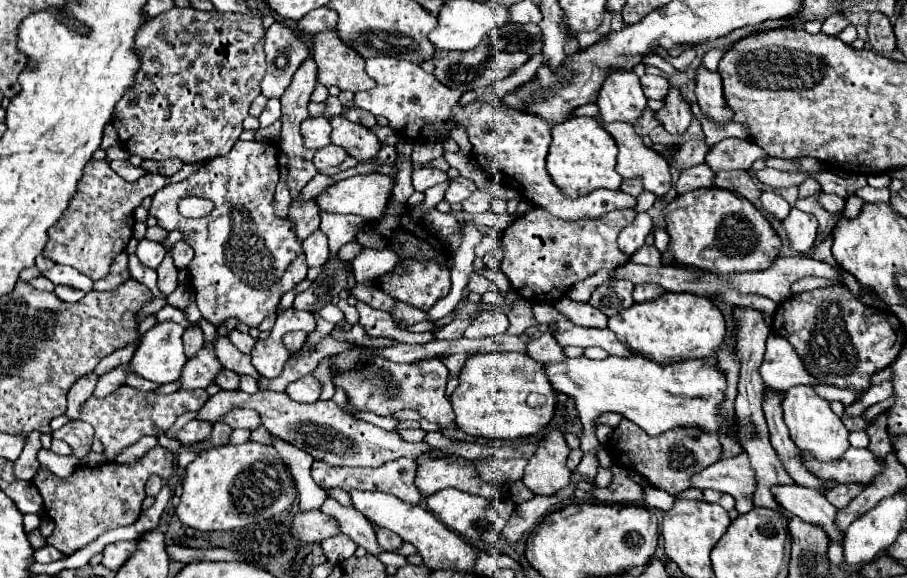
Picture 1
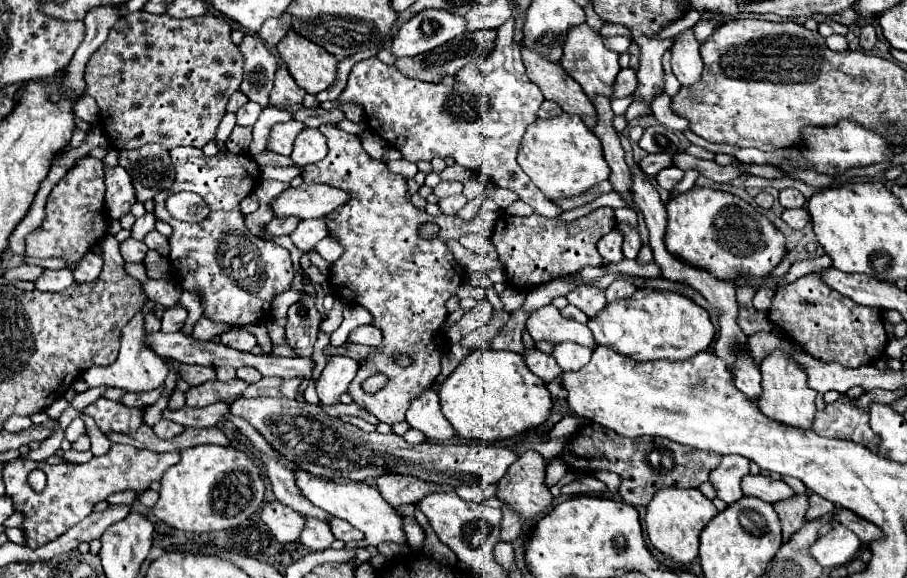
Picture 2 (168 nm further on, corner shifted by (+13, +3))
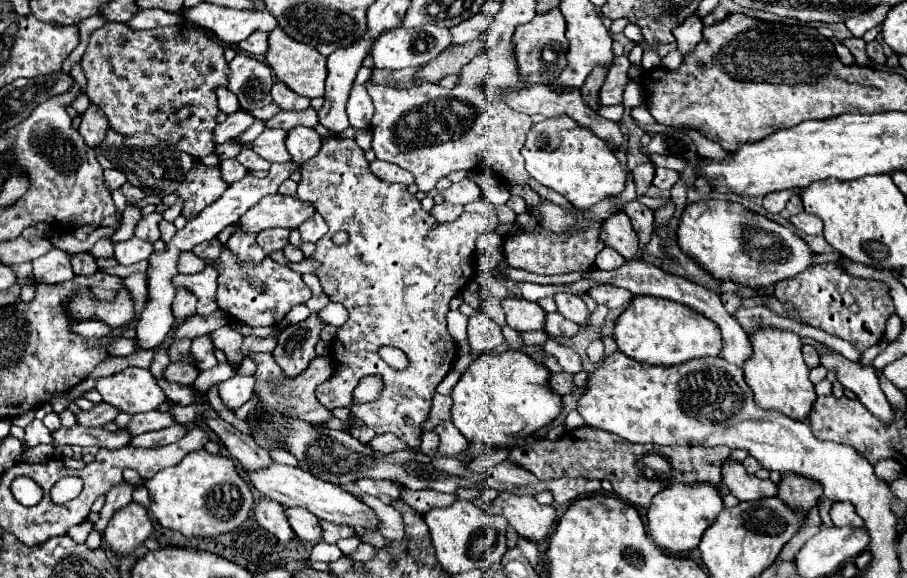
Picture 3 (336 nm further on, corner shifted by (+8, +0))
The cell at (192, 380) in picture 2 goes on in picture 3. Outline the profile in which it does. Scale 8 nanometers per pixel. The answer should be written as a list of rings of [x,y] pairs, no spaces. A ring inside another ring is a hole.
[[[174,362],[164,370],[164,376],[168,382],[176,382],[182,386],[194,384],[198,374],[200,374],[200,370],[196,366],[192,366],[190,362]]]

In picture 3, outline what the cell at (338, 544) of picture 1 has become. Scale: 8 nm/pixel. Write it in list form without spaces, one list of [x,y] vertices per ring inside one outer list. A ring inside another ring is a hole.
[[[286,508],[288,520],[292,524],[292,530],[296,532],[296,536],[302,542],[310,542],[310,544],[318,544],[322,540],[322,528],[320,528],[320,520],[312,514],[308,514],[308,510],[300,510],[300,508]]]

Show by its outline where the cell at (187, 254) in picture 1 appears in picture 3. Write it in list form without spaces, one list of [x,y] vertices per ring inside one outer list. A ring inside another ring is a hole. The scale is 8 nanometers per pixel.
[[[152,212],[152,214],[148,214],[146,218],[142,218],[140,222],[138,222],[138,226],[136,226],[136,236],[140,238],[140,240],[146,240],[146,242],[156,242],[158,238],[160,238],[160,230],[158,230],[158,222],[162,220],[162,216],[158,214],[158,212]]]

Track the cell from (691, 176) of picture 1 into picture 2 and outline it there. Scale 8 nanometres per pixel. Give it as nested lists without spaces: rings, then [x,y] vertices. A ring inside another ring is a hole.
[[[667,167],[667,169],[659,171],[655,179],[657,179],[659,187],[663,187],[663,189],[671,191],[671,189],[675,187],[675,183],[677,183],[677,181],[681,181],[681,177],[683,177],[683,171],[679,171],[677,167]]]

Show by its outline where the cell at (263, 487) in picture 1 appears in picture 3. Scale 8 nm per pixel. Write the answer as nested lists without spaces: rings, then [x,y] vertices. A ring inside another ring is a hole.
[[[204,448],[202,450],[194,450],[190,452],[180,464],[172,466],[172,468],[164,468],[160,470],[154,478],[146,480],[146,488],[150,492],[150,512],[152,516],[164,526],[164,528],[172,528],[188,538],[208,538],[208,536],[220,536],[226,532],[236,530],[238,526],[242,526],[248,520],[250,510],[254,508],[254,494],[250,484],[240,476],[240,470],[236,468],[236,464],[220,454],[210,454]]]

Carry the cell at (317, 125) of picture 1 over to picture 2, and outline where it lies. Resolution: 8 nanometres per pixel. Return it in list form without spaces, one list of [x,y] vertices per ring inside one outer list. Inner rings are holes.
[[[287,121],[287,123],[275,123],[271,127],[271,133],[267,137],[267,149],[279,155],[291,155],[293,141],[299,135],[299,131],[305,125],[299,121]]]

